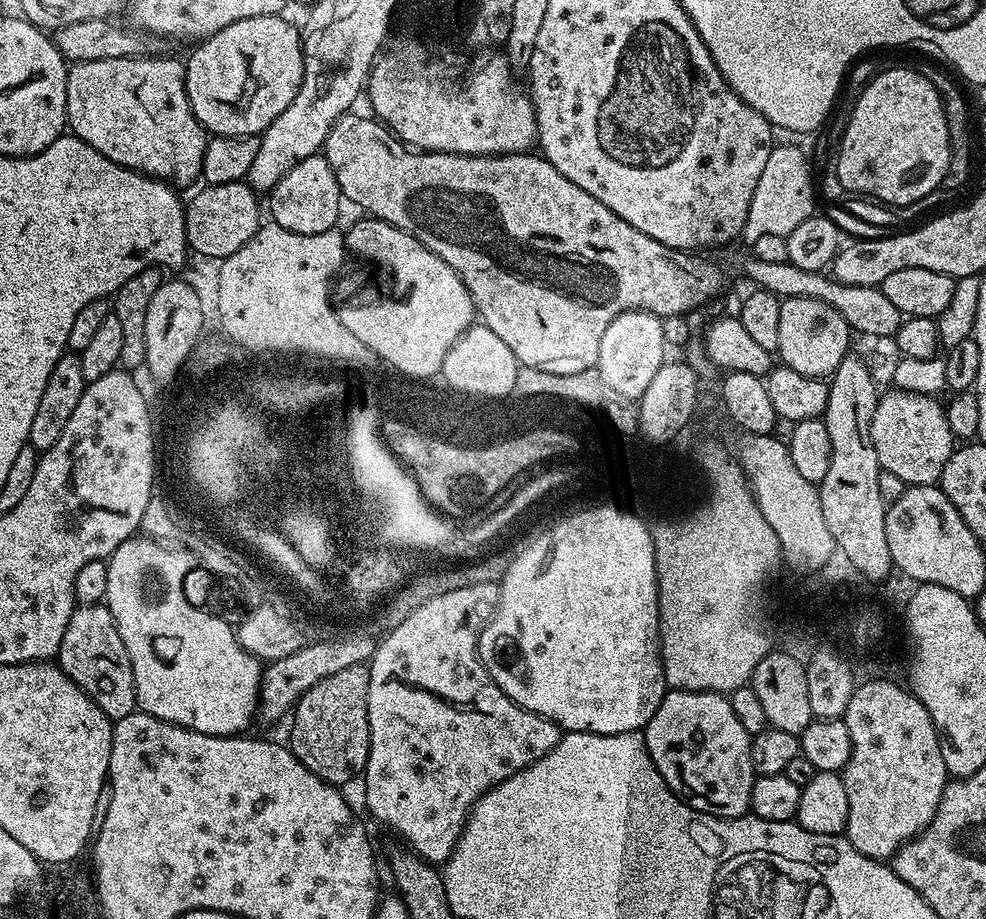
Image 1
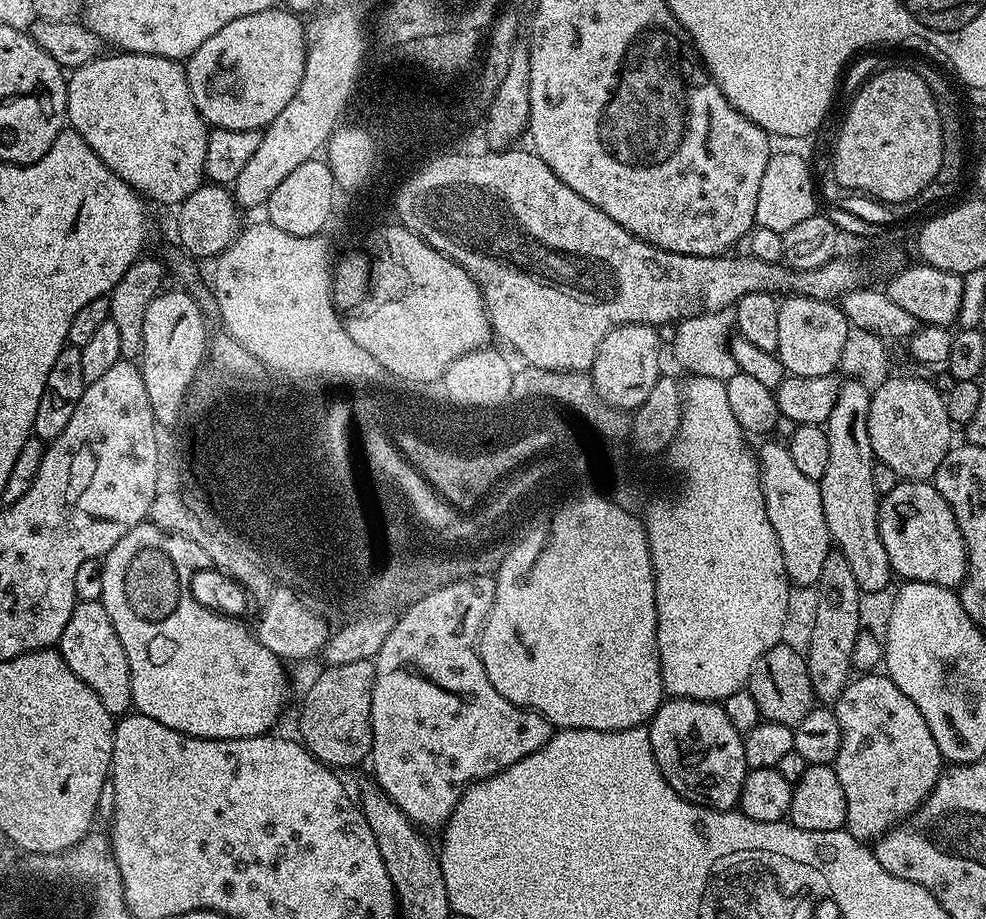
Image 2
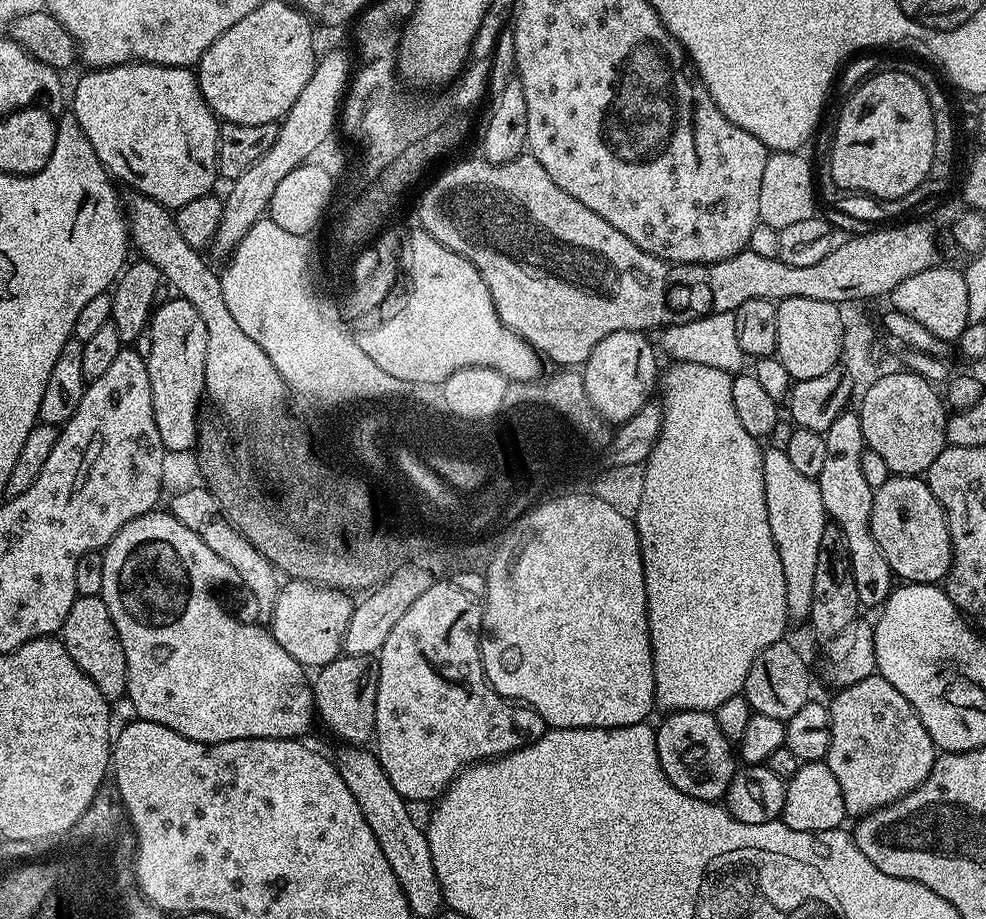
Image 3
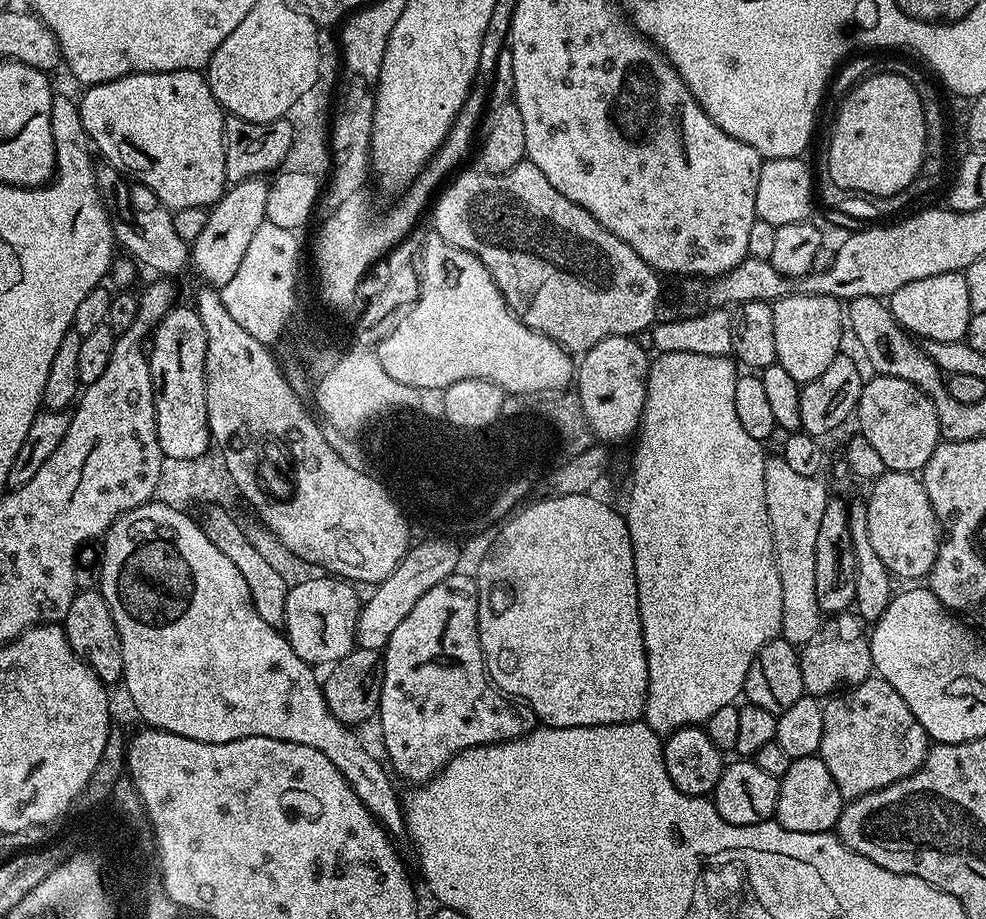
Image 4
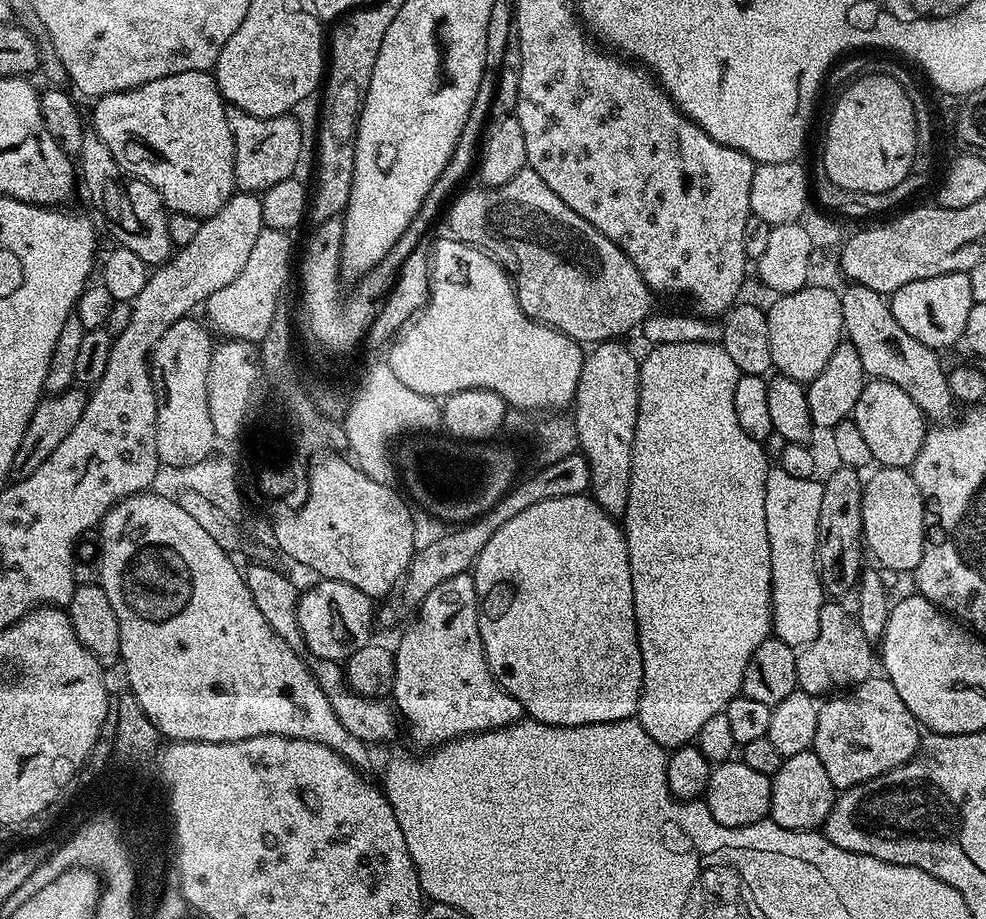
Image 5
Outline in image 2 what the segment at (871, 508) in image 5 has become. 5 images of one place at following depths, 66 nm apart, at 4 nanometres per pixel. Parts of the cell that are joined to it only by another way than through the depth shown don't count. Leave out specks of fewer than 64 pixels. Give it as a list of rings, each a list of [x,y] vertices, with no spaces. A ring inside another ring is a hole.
[[[909,480],[907,482],[898,482],[894,490],[883,493],[880,501],[880,513],[878,514],[878,534],[882,538],[882,546],[886,546],[886,558],[890,558],[890,566],[897,577],[902,576],[905,581],[918,581],[926,583],[936,583],[938,586],[959,589],[964,582],[964,577],[968,575],[968,548],[964,544],[964,539],[960,533],[958,522],[942,494],[938,494],[935,483],[925,482],[922,480]]]

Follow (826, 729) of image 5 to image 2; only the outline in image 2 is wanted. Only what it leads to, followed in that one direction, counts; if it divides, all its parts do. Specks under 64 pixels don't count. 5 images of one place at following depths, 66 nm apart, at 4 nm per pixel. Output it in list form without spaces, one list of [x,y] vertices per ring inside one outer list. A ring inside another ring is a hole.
[[[860,674],[849,679],[837,698],[834,711],[842,730],[842,742],[834,761],[838,782],[846,794],[846,830],[855,840],[872,842],[902,820],[907,820],[932,792],[942,771],[942,757],[922,710],[894,686],[886,674]]]

